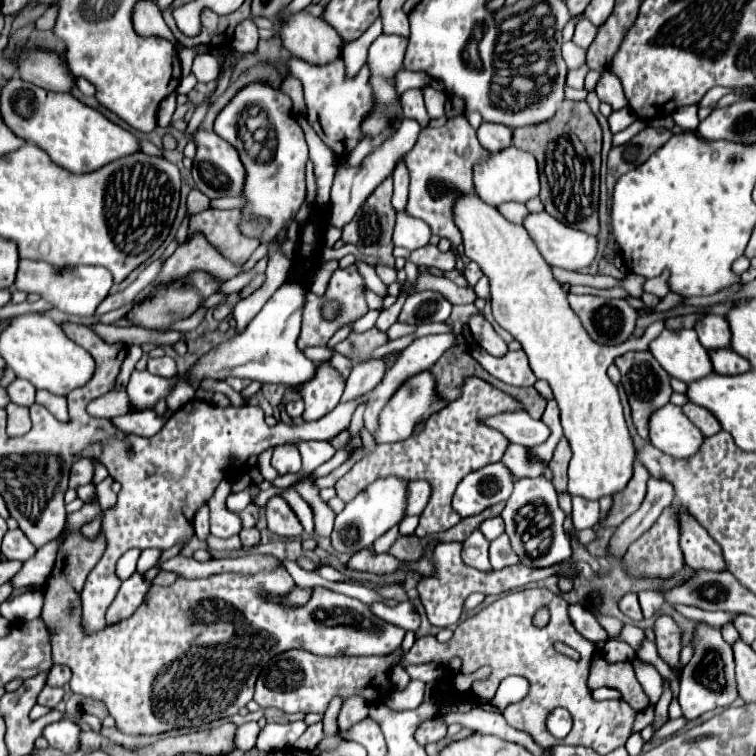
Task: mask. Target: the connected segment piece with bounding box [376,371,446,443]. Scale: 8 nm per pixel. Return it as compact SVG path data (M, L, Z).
M428 371L418 373L416 377L408 379L396 393L394 397L386 403L386 407L380 413L380 427L376 433L376 443L396 443L396 441L404 441L412 435L412 429L418 421L426 421L432 413L440 411L446 403L440 401L434 395L434 377Z

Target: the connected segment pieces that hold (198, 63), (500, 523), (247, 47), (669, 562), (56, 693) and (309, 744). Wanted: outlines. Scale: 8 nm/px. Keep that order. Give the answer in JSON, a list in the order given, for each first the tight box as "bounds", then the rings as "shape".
[{"bounds":[192,55,218,81],"shape":[[[196,55],[192,73],[198,81],[214,81],[218,75],[218,61],[212,55]]]},{"bounds":[478,517,504,541],"shape":[[[502,517],[486,519],[478,529],[492,541],[492,539],[496,539],[496,537],[500,537],[504,533],[504,519]]]},{"bounds":[234,17,259,53],"shape":[[[248,17],[244,19],[238,27],[236,27],[236,33],[234,33],[234,49],[238,49],[240,53],[250,53],[256,49],[258,45],[259,34],[257,26],[254,24],[254,21]]]},{"bounds":[624,507,684,577],"shape":[[[668,507],[660,517],[658,521],[640,537],[636,539],[624,559],[626,559],[626,565],[628,565],[628,573],[632,575],[638,575],[638,577],[670,577],[674,575],[682,565],[684,565],[684,557],[682,557],[682,551],[680,551],[680,545],[678,545],[678,539],[680,539],[680,527],[676,525],[676,509],[674,507]]]},{"bounds":[38,687,64,707],"shape":[[[44,687],[42,693],[38,695],[38,703],[46,705],[46,707],[56,707],[64,697],[64,689],[60,687]]]},{"bounds":[296,723,322,751],"shape":[[[314,723],[314,725],[308,725],[308,729],[296,741],[296,747],[310,751],[310,749],[314,749],[318,745],[320,739],[322,739],[322,723]]]}]

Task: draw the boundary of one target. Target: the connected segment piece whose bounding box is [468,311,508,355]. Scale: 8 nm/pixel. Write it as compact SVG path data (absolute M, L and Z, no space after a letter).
M480 311L470 317L468 325L470 325L470 331L472 331L474 341L482 349L486 349L490 355L504 355L508 351L506 349L506 343L500 339L500 335L496 335L494 327L486 321L486 317Z

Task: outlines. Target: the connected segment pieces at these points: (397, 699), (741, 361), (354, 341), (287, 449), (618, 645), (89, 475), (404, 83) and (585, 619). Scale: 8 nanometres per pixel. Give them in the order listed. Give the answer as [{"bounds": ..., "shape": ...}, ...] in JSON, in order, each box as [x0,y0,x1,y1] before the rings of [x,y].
[{"bounds":[384,679,426,711],"shape":[[[410,679],[408,687],[402,689],[402,691],[396,691],[392,693],[384,705],[392,707],[394,711],[402,711],[402,709],[416,709],[422,701],[424,701],[424,687],[426,683],[418,681],[418,679]]]},{"bounds":[710,349,752,375],"shape":[[[718,349],[710,351],[710,359],[714,365],[714,371],[720,375],[742,375],[748,373],[752,367],[744,357],[734,353],[732,349]]]},{"bounds":[336,327,388,365],"shape":[[[376,327],[364,331],[364,333],[356,333],[350,331],[350,335],[336,345],[336,351],[342,353],[346,359],[350,359],[354,365],[356,363],[366,363],[372,359],[372,351],[382,347],[384,343],[388,343],[388,335]]]},{"bounds":[272,445,300,475],"shape":[[[280,445],[274,449],[272,455],[272,467],[284,475],[284,473],[294,473],[300,471],[300,453],[292,445]]]},{"bounds":[602,639,636,663],"shape":[[[610,639],[604,645],[602,653],[610,663],[614,663],[614,661],[634,661],[636,659],[636,651],[628,643],[618,641],[618,639]]]},{"bounds":[69,457,94,489],"shape":[[[80,457],[74,461],[72,465],[72,473],[69,478],[69,488],[76,489],[79,486],[86,485],[92,482],[94,475],[94,465],[90,459],[86,457]]]},{"bounds":[396,69,432,93],"shape":[[[408,69],[400,71],[398,77],[396,77],[396,89],[398,89],[398,93],[404,93],[404,91],[408,91],[412,87],[422,89],[428,83],[432,83],[432,79],[428,77],[428,73],[416,73],[416,71],[408,71]]]},{"bounds":[570,605,608,643],"shape":[[[570,605],[570,619],[572,619],[572,625],[590,641],[594,643],[604,643],[608,639],[608,633],[606,629],[596,621],[594,613],[584,607],[584,605]]]}]

